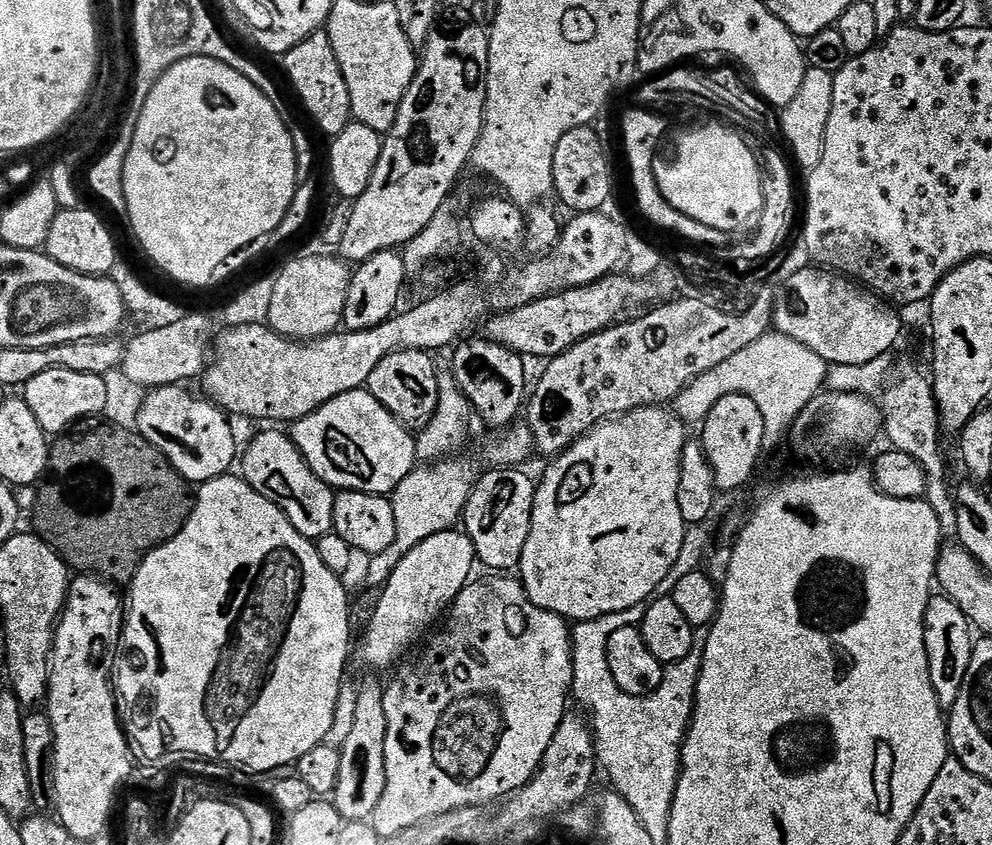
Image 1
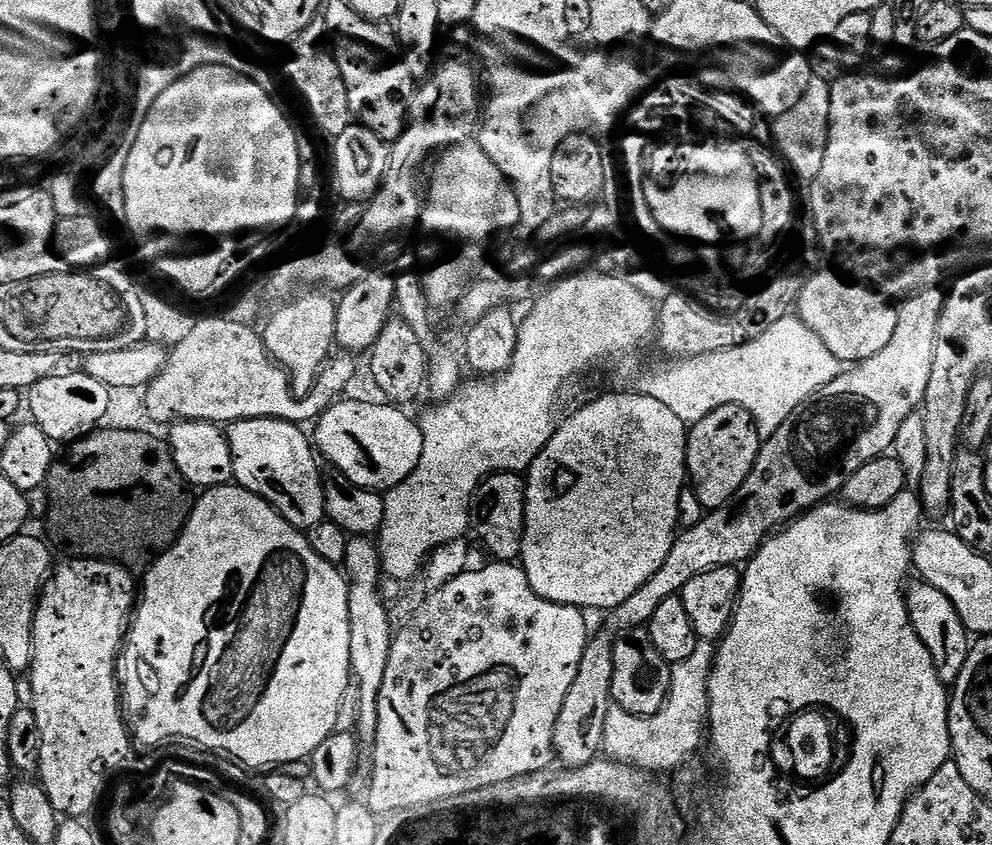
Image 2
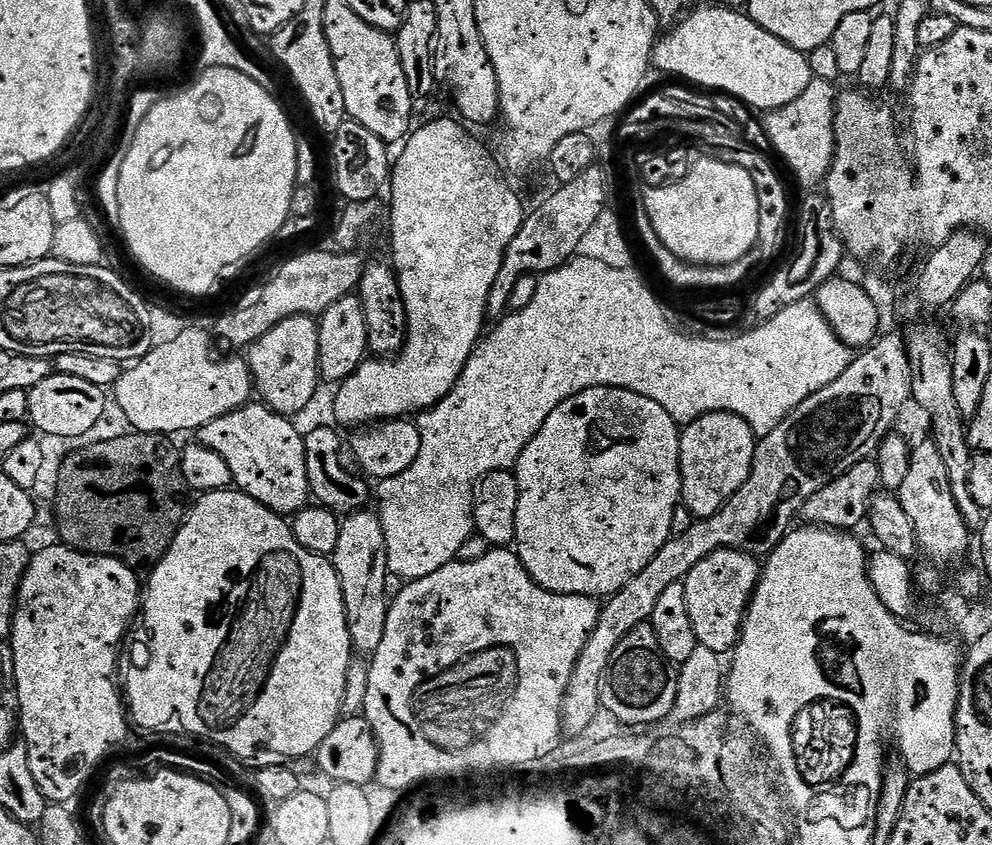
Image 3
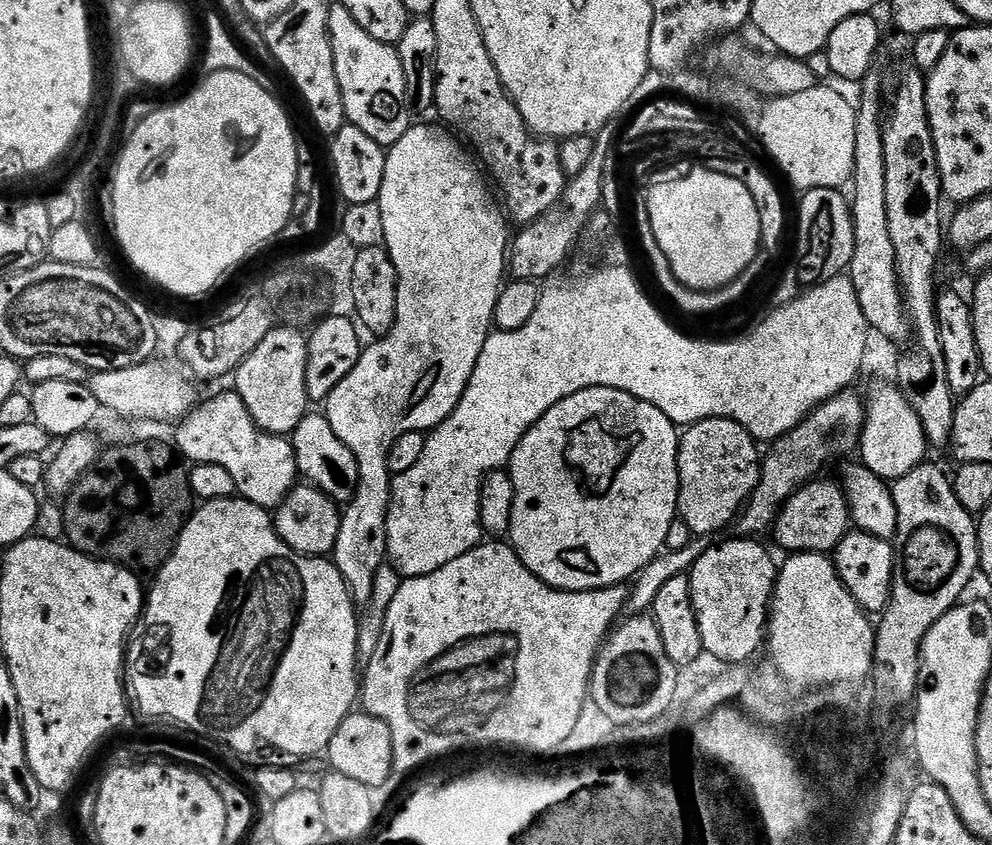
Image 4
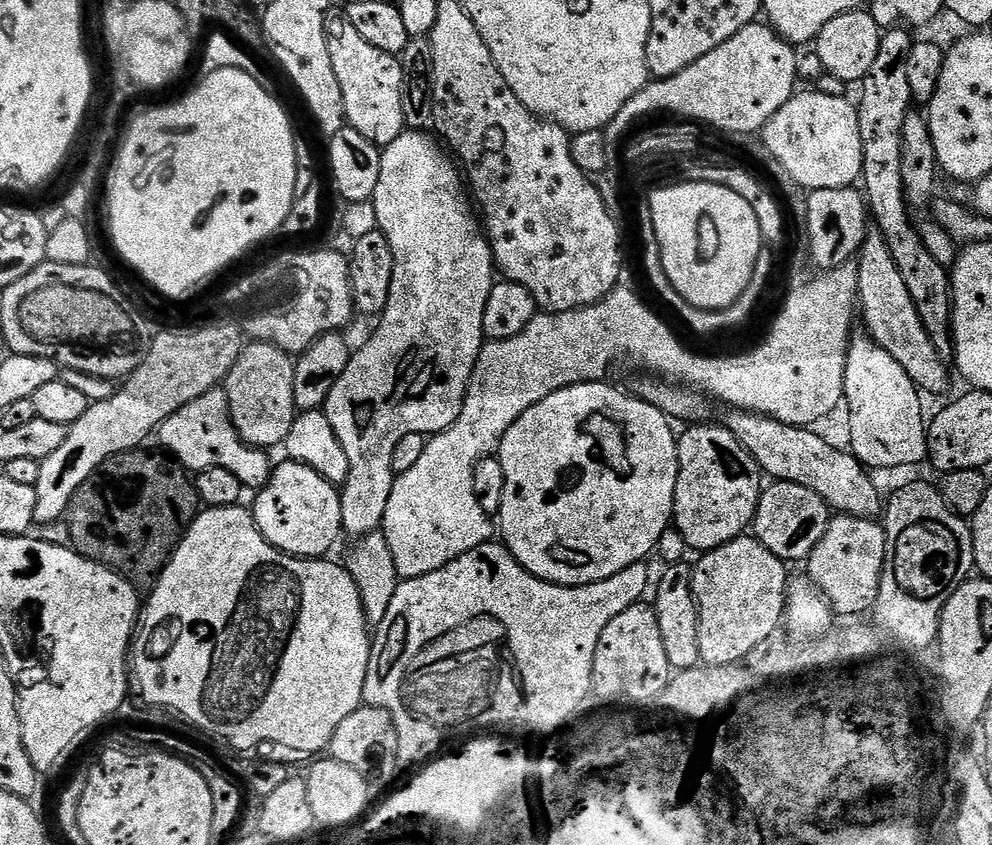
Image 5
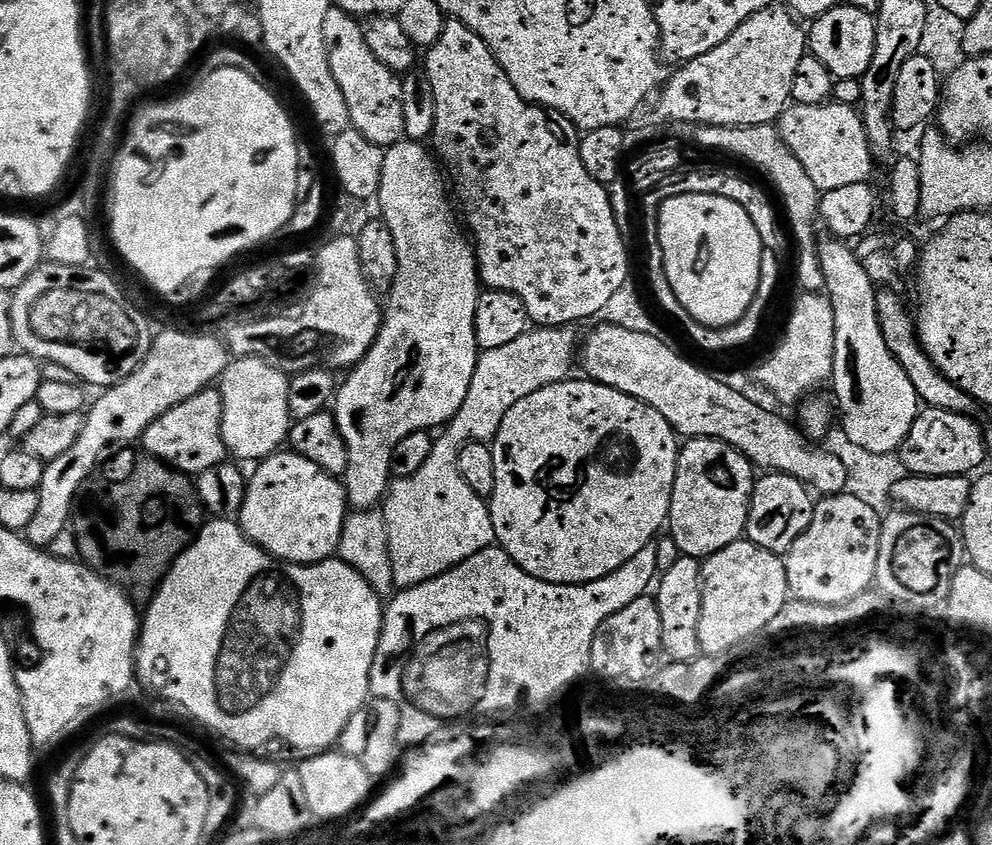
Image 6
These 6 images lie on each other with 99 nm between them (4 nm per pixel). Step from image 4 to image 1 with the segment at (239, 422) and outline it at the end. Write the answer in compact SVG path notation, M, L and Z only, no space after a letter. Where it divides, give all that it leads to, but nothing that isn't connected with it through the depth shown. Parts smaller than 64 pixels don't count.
M260 432L248 444L248 449L243 449L242 464L244 460L243 479L249 486L258 490L262 498L274 502L286 518L290 518L290 526L298 530L307 540L321 540L327 532L333 531L334 502L336 492L302 458L298 446L293 442L291 435L284 432Z

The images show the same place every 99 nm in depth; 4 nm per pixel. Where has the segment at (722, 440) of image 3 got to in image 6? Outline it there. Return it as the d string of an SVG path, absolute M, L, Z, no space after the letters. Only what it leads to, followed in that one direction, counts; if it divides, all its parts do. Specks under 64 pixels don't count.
M701 436L679 449L670 498L667 531L678 542L681 556L704 562L745 535L757 469L734 446Z

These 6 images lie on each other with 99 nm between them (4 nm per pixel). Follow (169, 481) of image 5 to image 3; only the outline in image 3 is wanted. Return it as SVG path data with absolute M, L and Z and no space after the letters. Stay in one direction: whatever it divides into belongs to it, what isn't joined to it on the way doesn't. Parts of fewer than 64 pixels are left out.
M158 432L131 434L106 442L98 442L97 445L88 446L85 449L78 449L76 453L69 456L61 467L61 476L58 478L58 484L54 489L56 503L56 524L54 528L56 532L60 531L59 539L68 547L75 548L77 552L87 552L90 556L113 556L114 559L129 566L137 566L136 564L155 566L171 550L174 538L184 524L185 516L190 511L190 499L188 500L190 489L180 465L182 452L179 447L176 449L168 440L171 439L167 435Z

